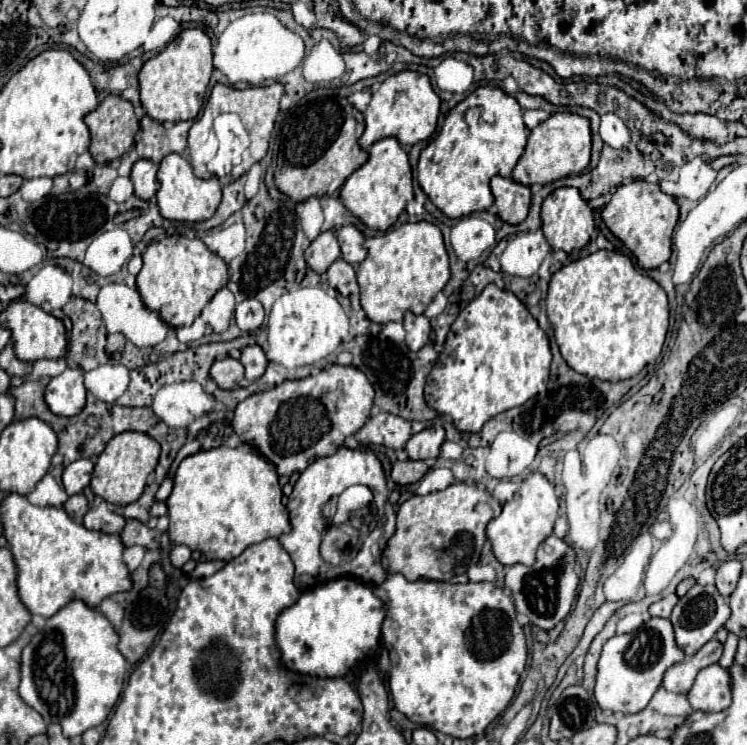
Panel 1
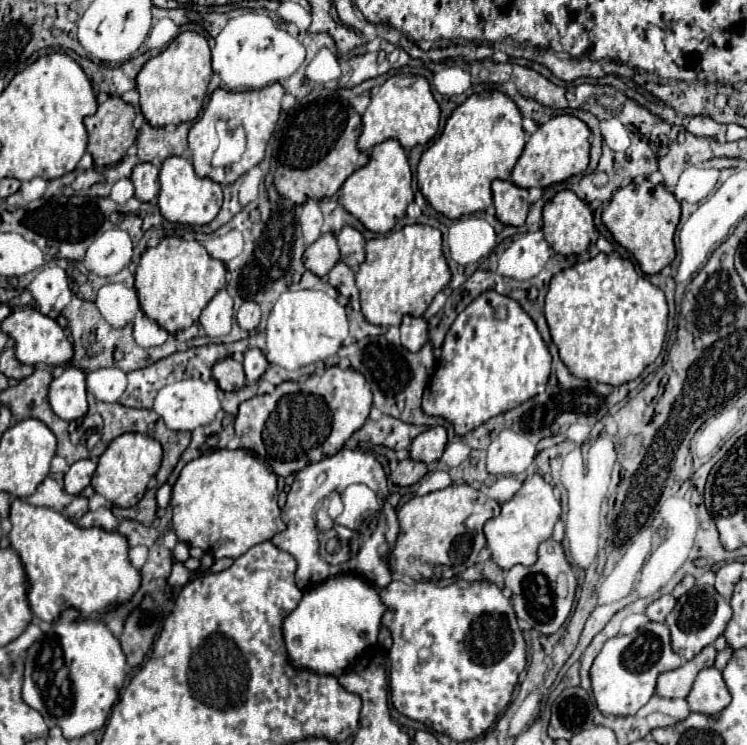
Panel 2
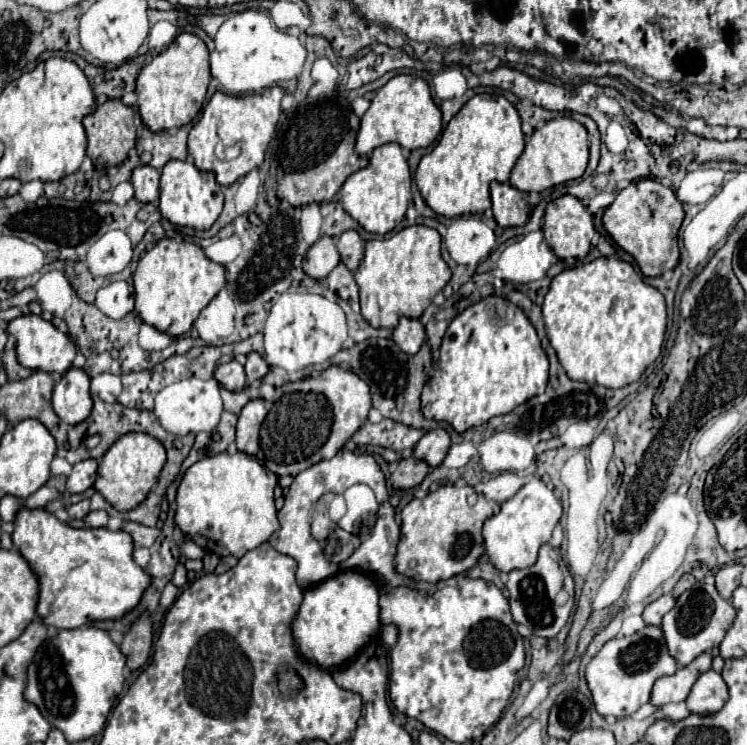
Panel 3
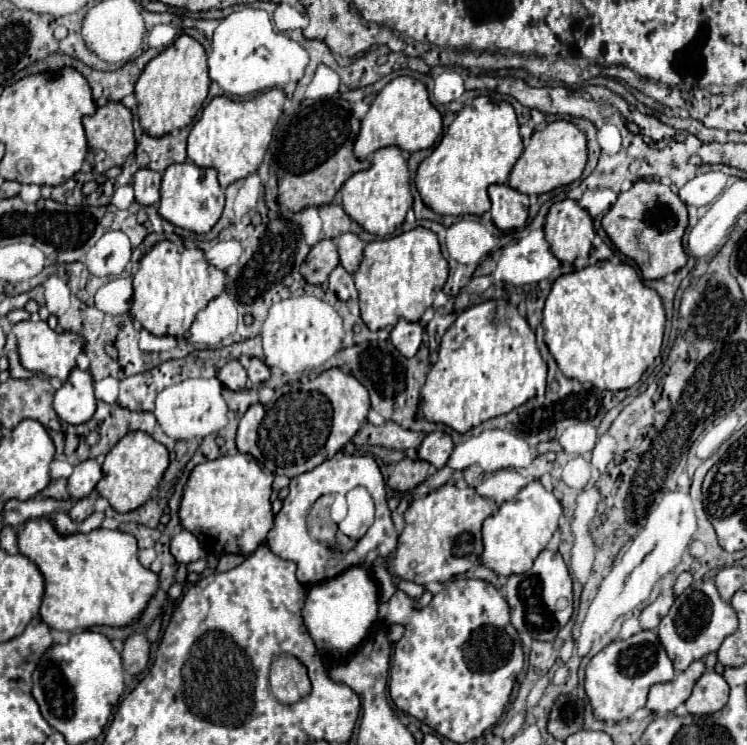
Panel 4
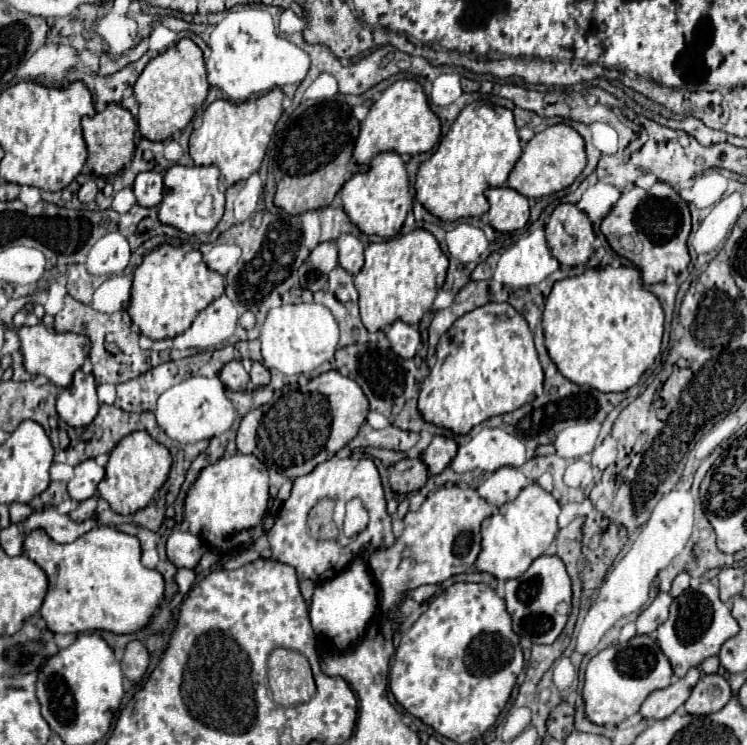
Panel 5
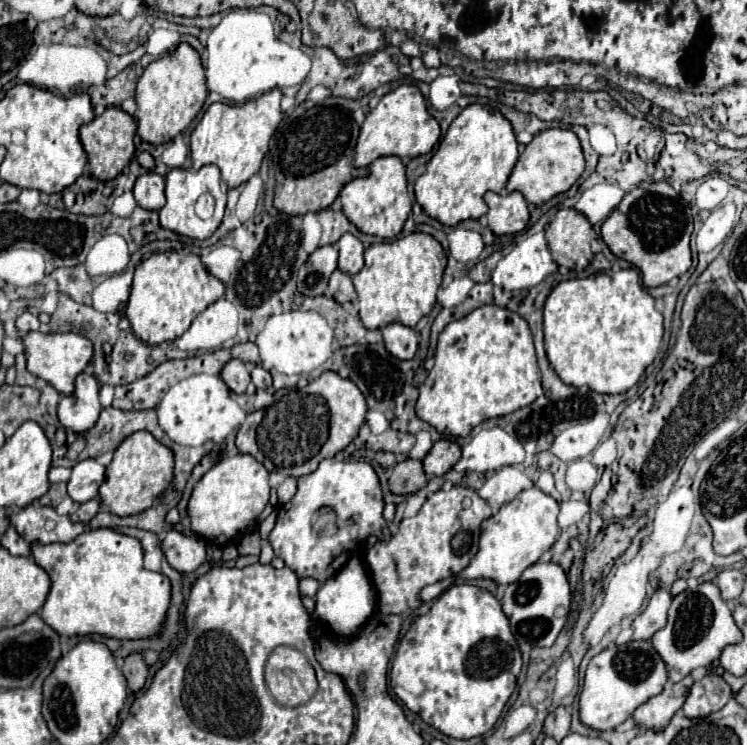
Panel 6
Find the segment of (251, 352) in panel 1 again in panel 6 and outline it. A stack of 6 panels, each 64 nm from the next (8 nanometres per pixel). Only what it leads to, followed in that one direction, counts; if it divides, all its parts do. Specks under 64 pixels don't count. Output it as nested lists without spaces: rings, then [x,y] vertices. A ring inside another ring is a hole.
[[[258,364],[258,366],[254,366],[254,370],[252,370],[252,382],[254,382],[256,388],[266,390],[268,386],[272,386],[272,376],[270,376],[268,370],[264,370],[264,368]]]

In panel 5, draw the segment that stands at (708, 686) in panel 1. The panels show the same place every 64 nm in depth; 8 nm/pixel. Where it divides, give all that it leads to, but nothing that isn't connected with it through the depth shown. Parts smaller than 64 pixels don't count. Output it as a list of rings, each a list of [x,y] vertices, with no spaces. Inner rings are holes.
[[[704,674],[698,684],[692,688],[690,698],[686,700],[686,712],[694,716],[706,716],[718,712],[730,700],[730,684],[720,674]]]

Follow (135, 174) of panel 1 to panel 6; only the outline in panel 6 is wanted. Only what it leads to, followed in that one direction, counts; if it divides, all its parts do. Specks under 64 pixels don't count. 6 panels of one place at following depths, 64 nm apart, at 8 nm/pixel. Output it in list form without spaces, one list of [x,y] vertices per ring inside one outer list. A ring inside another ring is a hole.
[[[148,172],[138,176],[134,184],[134,196],[138,206],[146,210],[160,210],[164,206],[164,176],[156,172]]]

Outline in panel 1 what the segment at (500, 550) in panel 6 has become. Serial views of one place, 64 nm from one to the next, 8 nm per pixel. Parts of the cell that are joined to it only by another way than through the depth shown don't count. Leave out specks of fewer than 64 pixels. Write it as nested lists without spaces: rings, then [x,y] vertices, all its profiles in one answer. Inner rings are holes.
[[[540,472],[530,474],[526,480],[522,480],[522,486],[514,494],[514,498],[504,504],[502,514],[490,520],[486,526],[486,534],[492,542],[494,556],[504,566],[534,564],[536,550],[552,534],[556,518],[558,518],[558,496],[554,492],[554,484],[550,484],[546,476]]]

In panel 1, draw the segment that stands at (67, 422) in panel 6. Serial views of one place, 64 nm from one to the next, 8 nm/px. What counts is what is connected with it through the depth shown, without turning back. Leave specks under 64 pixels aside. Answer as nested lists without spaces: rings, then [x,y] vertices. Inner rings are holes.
[[[68,366],[60,376],[50,380],[44,398],[48,408],[58,416],[74,416],[76,412],[80,412],[86,400],[82,370]]]

